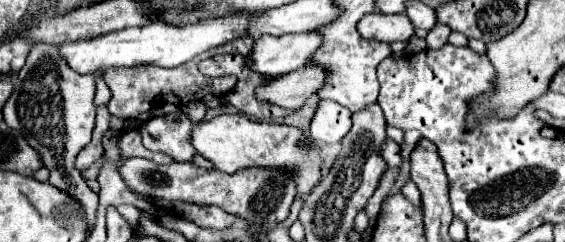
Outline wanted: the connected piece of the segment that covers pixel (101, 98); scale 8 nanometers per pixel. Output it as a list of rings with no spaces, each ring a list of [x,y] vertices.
[[[100,70],[100,72],[96,72],[96,98],[94,98],[94,102],[96,102],[96,106],[100,106],[100,104],[106,104],[108,100],[110,100],[110,90],[104,82],[104,70]]]

